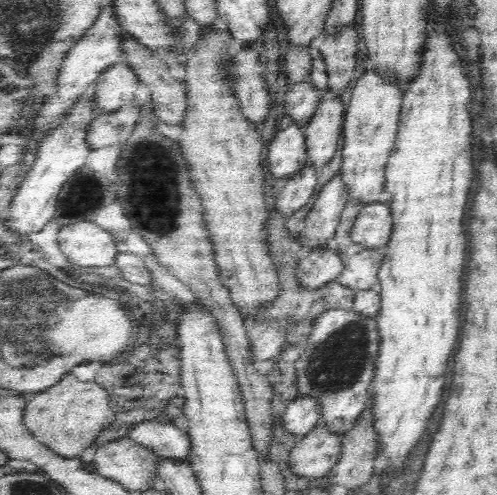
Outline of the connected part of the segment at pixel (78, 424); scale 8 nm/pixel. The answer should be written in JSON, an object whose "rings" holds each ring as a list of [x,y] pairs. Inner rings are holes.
{"rings":[[[64,374],[56,386],[27,400],[23,410],[24,425],[54,453],[68,459],[88,457],[96,437],[100,437],[115,418],[113,409],[108,406],[109,396],[104,390],[96,382],[80,382],[74,374]]]}

